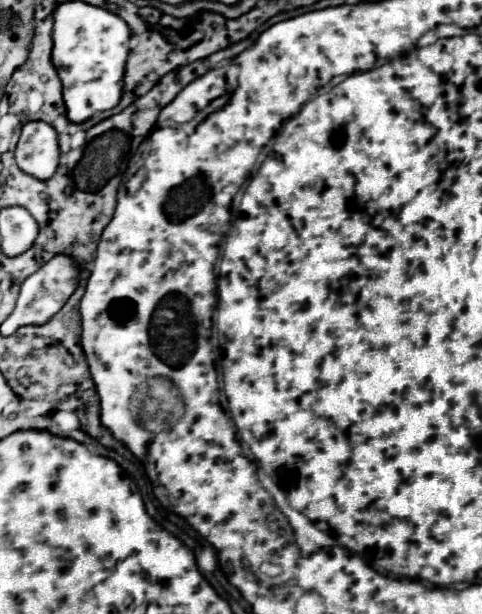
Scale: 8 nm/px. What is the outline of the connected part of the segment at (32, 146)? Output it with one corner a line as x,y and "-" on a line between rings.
36,120
22,128
16,146
16,164
22,172
38,180
48,180
56,174
60,162
58,132
48,122

